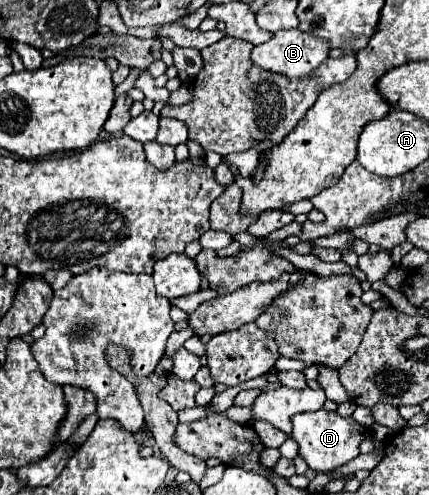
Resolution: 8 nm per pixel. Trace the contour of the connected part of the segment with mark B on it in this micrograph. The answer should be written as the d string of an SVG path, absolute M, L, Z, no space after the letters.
M286 29L272 35L270 41L252 49L252 61L266 71L282 73L286 77L308 77L324 59L328 59L330 45L320 37L304 33L300 29Z

